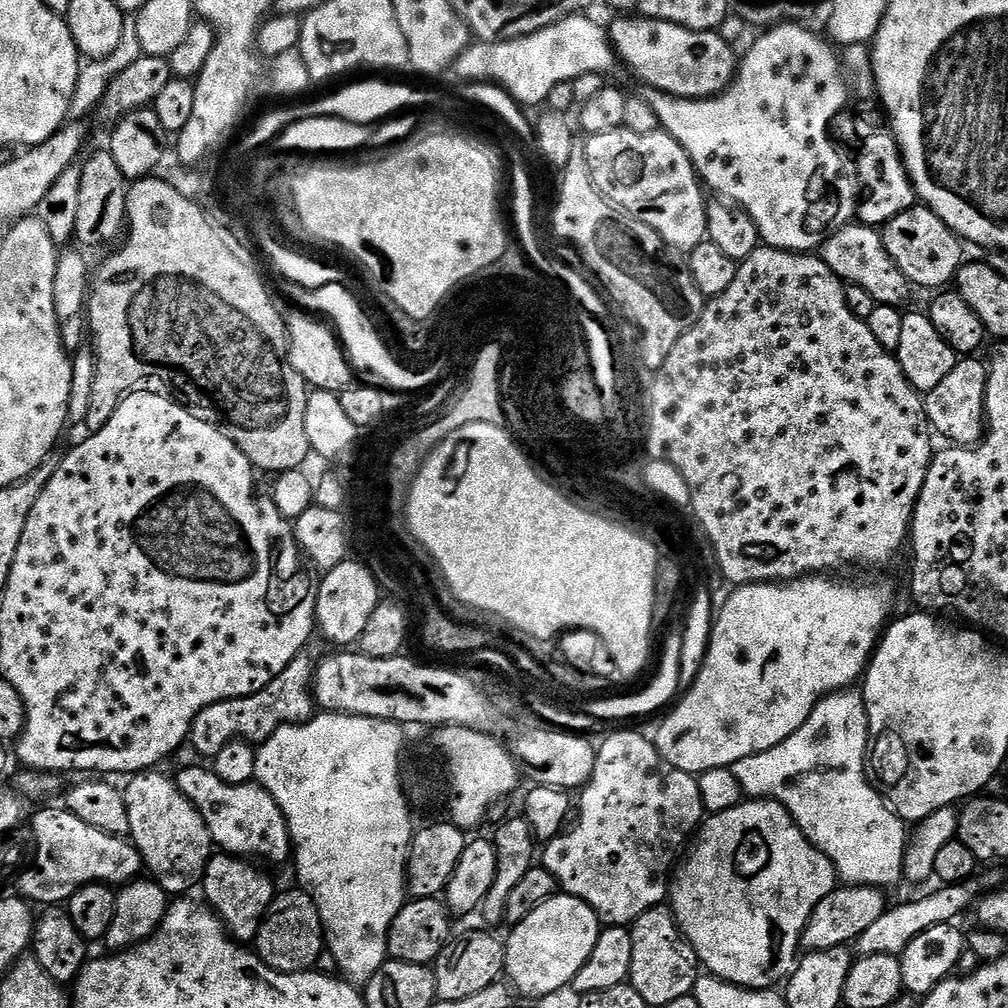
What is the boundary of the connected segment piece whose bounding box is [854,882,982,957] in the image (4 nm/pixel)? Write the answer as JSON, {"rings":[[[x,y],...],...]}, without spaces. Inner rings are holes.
{"rings":[[[976,882],[962,884],[949,884],[937,887],[937,892],[924,896],[921,900],[912,900],[909,904],[900,904],[889,907],[873,924],[862,933],[854,942],[854,948],[860,956],[872,956],[874,954],[890,954],[899,956],[910,946],[910,942],[918,934],[930,930],[935,924],[952,924],[955,916],[960,916],[964,911],[975,905],[982,889]]]}

